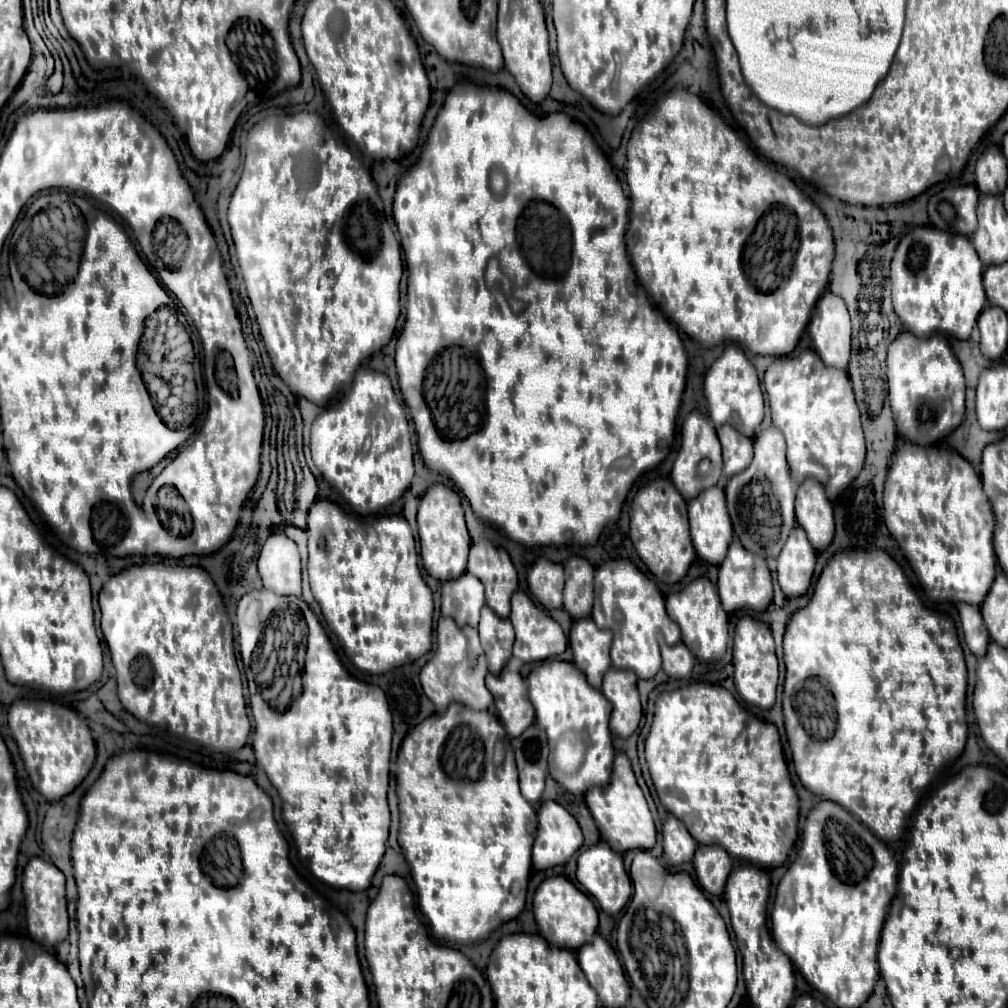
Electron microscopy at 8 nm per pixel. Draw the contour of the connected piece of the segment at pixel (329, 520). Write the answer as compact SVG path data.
M319 499L311 505L309 509L309 515L307 515L307 535L309 535L309 563L307 563L307 571L309 571L309 581L311 581L311 591L317 599L317 603L321 605L321 611L323 611L323 617L329 625L329 629L337 635L337 639L341 641L345 653L349 655L349 659L361 669L361 671L367 671L371 675L381 675L381 673L387 673L389 669L393 667L399 667L403 663L411 663L415 659L419 659L421 655L425 655L429 649L431 649L431 625L433 625L433 595L431 595L431 589L427 587L427 583L423 581L421 577L421 571L419 571L419 559L417 559L417 547L415 547L415 537L413 537L413 531L409 527L409 523L403 519L403 515L389 515L382 516L375 520L375 523L363 523L355 517L347 517L347 513L331 503L331 501L325 501L325 499Z

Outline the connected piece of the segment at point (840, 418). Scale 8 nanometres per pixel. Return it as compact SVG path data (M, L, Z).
M813 349L775 357L765 371L765 391L771 417L787 439L787 461L795 483L805 477L821 481L829 499L835 499L863 469L865 441L861 413L853 399L847 371L827 367Z

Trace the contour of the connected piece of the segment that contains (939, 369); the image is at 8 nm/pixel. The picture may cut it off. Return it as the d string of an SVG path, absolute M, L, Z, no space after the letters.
M909 331L897 335L887 353L889 403L897 431L917 445L931 445L949 435L965 413L965 379L945 335L915 337Z

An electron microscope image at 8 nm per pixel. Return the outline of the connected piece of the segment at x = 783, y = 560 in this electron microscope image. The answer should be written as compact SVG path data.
M793 527L783 551L777 557L777 581L787 597L803 595L813 577L815 549L811 547L803 527Z

